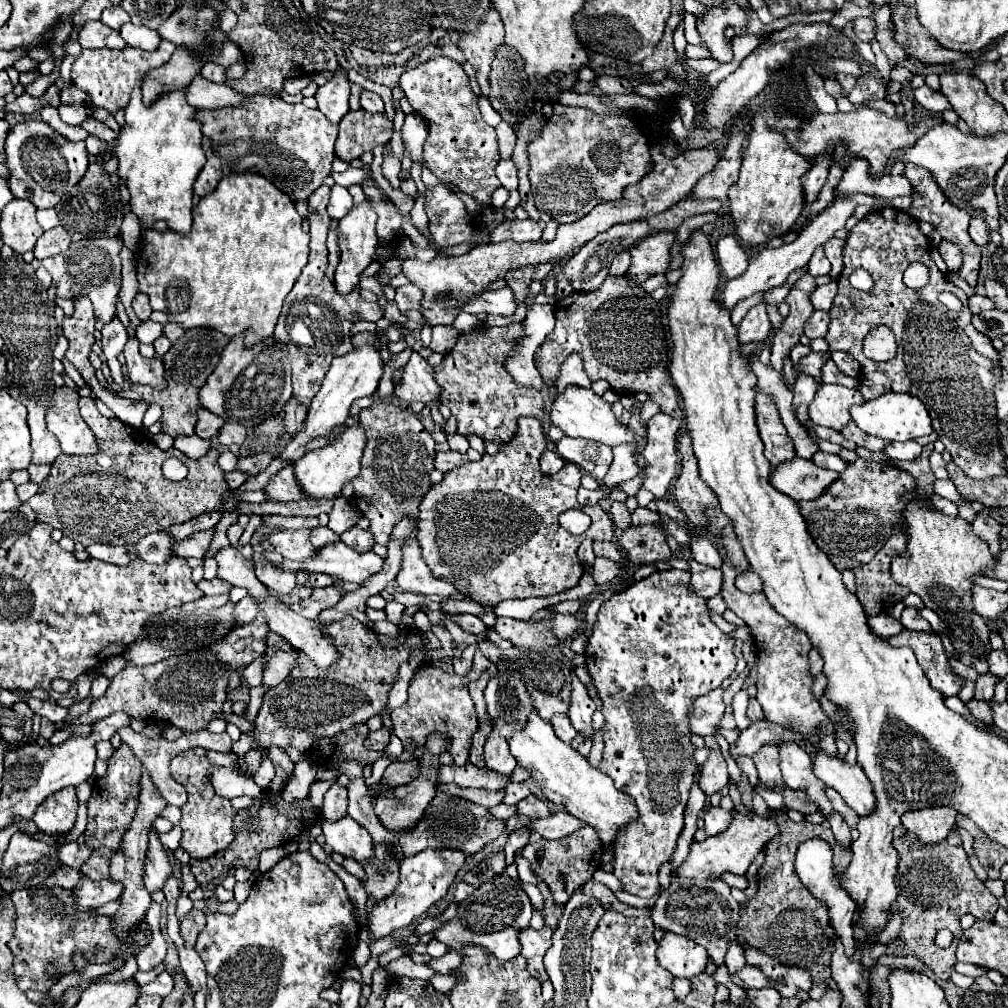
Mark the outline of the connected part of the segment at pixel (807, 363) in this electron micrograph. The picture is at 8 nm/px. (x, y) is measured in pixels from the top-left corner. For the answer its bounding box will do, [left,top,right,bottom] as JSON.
[800,352,828,380]

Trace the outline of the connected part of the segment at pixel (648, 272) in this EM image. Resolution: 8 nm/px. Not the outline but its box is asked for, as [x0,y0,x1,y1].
[626,232,674,284]

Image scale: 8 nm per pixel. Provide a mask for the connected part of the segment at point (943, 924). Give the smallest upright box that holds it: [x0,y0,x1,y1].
[888,830,998,980]

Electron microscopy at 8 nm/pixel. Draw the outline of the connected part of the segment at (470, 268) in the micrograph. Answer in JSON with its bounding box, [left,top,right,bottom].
[402,148,720,326]

